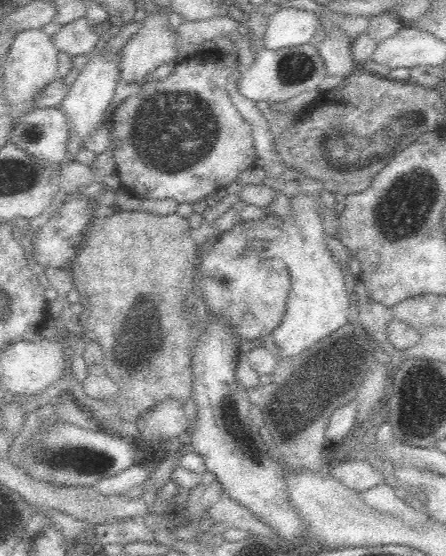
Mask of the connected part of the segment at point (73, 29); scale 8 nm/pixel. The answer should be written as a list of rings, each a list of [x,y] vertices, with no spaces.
[[[85,17],[62,26],[51,38],[59,53],[66,53],[71,58],[87,55],[100,40]]]

